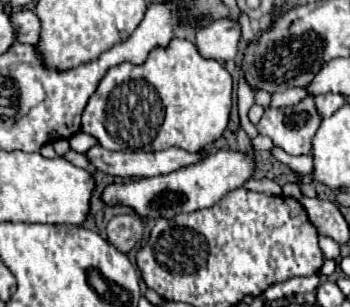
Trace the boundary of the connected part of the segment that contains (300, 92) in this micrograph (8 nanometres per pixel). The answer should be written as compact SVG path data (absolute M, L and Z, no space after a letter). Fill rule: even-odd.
M291 88L291 90L287 90L287 92L275 94L273 100L271 100L271 106L273 106L273 108L279 108L279 106L293 106L293 104L305 100L305 96L311 96L309 92L305 92L305 88Z

